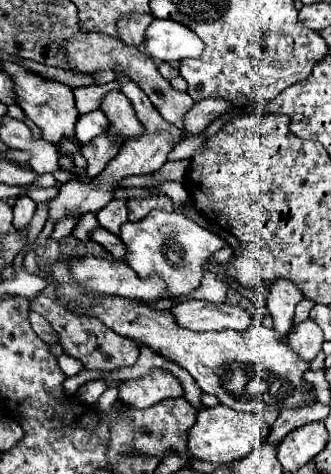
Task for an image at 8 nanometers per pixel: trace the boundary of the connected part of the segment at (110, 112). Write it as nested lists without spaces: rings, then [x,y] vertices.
[[[110,91],[104,97],[100,109],[106,113],[106,117],[110,121],[108,137],[112,141],[126,143],[126,141],[142,137],[144,127],[140,125],[132,103],[126,99],[126,95],[122,91]]]

